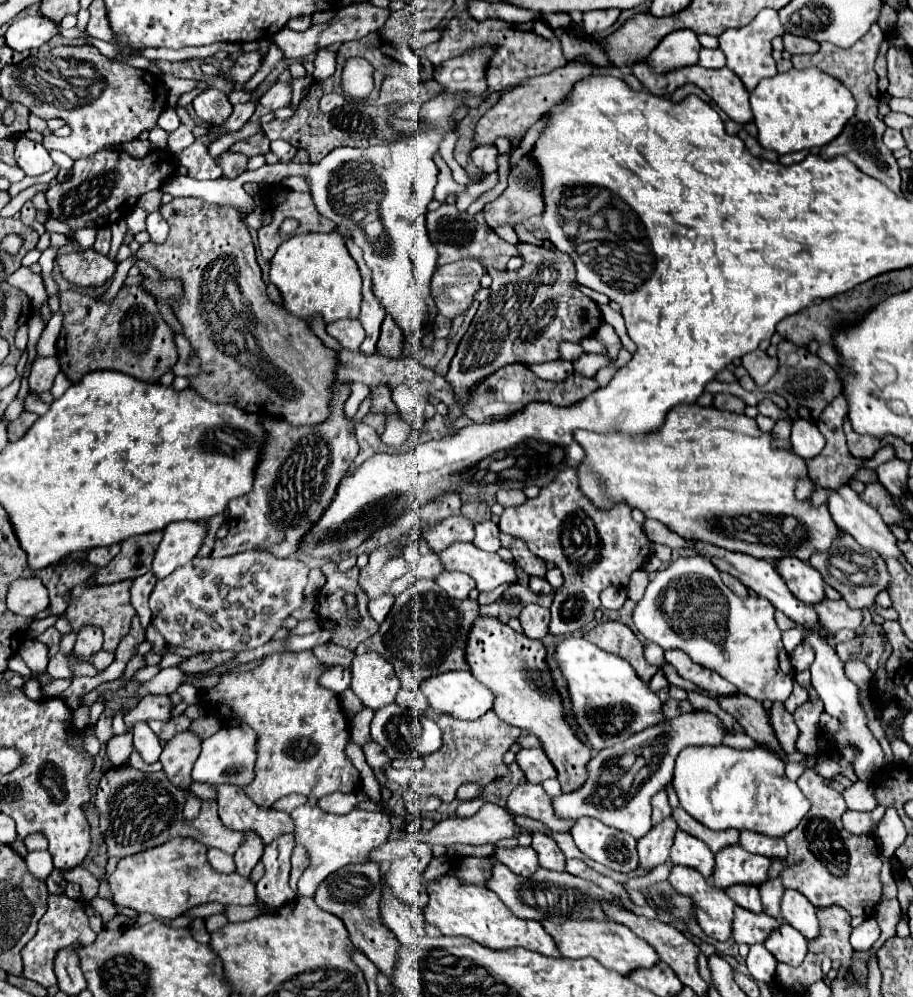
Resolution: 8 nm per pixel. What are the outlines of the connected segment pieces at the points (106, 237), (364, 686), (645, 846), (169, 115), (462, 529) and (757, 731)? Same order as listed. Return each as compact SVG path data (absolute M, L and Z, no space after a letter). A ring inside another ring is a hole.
M109 226L99 228L93 248L95 248L99 254L107 254L107 252L109 252L109 242L111 242L111 228L109 228Z
M365 652L351 662L351 690L361 702L373 710L395 700L399 690L399 678L389 660L377 652Z
M669 816L665 822L653 826L643 838L637 840L641 870L653 870L655 866L665 864L669 860L669 848L673 846L675 832L677 832L677 824Z
M167 108L165 110L165 114L161 114L161 118L159 118L159 128L163 128L163 130L167 130L167 132L173 132L173 130L177 130L179 128L179 116L175 114L175 110L173 108Z
M463 514L445 518L443 522L427 530L427 542L435 552L453 542L469 542L469 540L473 542L473 522Z
M731 694L731 696L719 696L717 698L719 706L729 712L731 716L737 718L737 722L745 728L745 732L761 742L761 744L767 744L771 746L773 750L781 752L779 748L779 742L769 726L769 718L767 718L767 710L763 708L761 702L753 700L753 698L747 698L745 694Z

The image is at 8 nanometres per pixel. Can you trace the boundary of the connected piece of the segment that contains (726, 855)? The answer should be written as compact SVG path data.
M739 844L725 846L715 854L715 870L711 882L725 890L733 884L755 884L767 880L771 860L759 854L749 854Z

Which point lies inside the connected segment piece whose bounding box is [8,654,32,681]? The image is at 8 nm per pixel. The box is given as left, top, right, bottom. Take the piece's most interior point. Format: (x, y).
(16, 664)

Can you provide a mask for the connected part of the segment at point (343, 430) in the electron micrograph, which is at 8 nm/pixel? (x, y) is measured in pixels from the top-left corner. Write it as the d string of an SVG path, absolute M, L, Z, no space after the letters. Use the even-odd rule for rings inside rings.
M345 384L335 386L331 418L317 426L289 426L283 420L265 418L269 438L261 452L263 462L257 468L255 486L249 494L239 496L228 504L229 533L223 540L215 540L211 556L229 556L245 550L265 550L273 556L291 556L297 550L301 534L317 522L321 510L329 504L337 490L341 474L349 472L357 456L357 440L351 436L353 424L343 416L343 402L349 398ZM291 482L293 482L293 510L291 510Z

